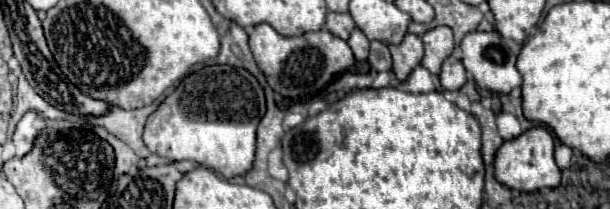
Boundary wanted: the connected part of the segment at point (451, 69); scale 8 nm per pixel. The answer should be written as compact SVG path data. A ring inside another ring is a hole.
M448 56L442 64L442 72L440 72L440 82L444 86L444 90L460 90L466 84L466 68L462 66L462 62L456 56Z

